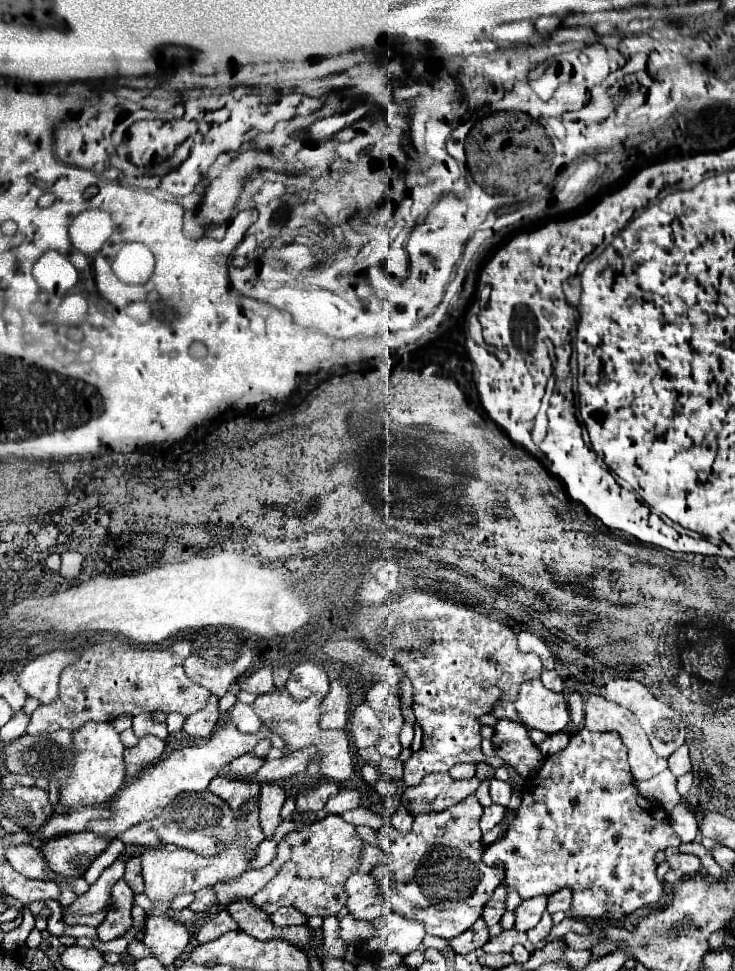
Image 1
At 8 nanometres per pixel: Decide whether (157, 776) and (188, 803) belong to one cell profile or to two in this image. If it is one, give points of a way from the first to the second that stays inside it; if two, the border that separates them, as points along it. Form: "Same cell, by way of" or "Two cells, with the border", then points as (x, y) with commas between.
Two cells, with the border (116, 838), (130, 827), (156, 818), (175, 796), (183, 792), (197, 793), (207, 789)

